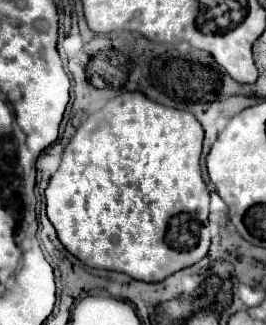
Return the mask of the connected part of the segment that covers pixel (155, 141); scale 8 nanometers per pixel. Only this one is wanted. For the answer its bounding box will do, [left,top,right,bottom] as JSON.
[46,91,210,283]

